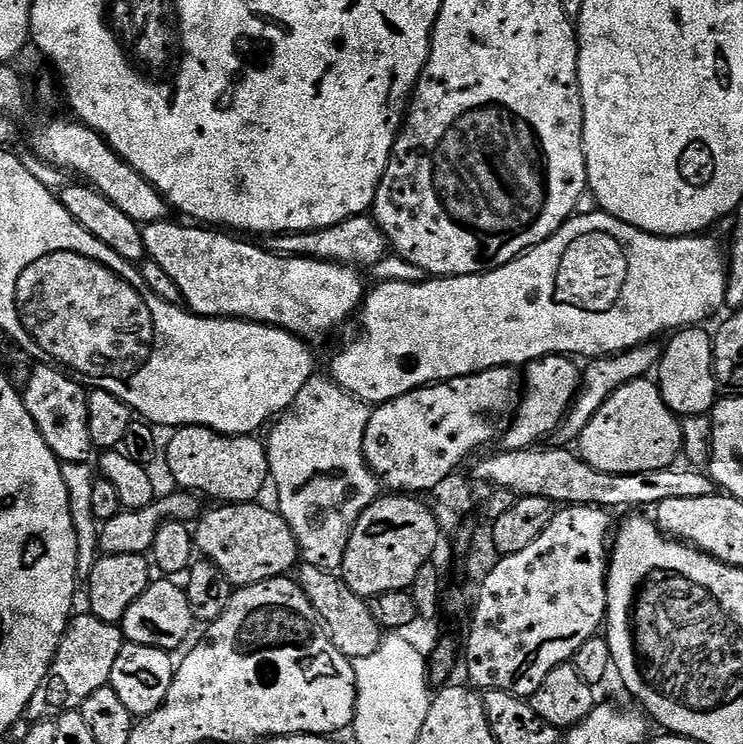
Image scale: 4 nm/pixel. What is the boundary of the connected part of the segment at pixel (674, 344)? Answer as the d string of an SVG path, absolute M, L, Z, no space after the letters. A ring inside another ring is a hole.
M700 326L679 329L667 345L663 345L658 365L660 393L671 412L677 417L707 416L718 403L718 385L714 370L713 337Z

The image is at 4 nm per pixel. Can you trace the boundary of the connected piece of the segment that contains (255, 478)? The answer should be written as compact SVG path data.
M190 426L177 428L166 440L168 472L177 489L213 496L216 502L224 504L251 504L270 480L268 470L268 449L251 436L223 436L212 428Z

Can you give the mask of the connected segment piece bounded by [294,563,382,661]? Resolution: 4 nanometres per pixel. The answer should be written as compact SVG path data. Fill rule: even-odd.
M301 563L295 569L294 579L304 591L304 596L310 598L310 606L320 615L328 637L338 646L340 653L350 661L367 658L378 650L382 639L382 629L374 618L371 603L365 597L355 596L350 586L335 572L318 570L318 566Z

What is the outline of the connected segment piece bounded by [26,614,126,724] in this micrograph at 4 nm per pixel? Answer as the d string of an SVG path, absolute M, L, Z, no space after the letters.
M91 614L73 615L68 621L62 642L56 651L54 662L34 698L30 698L27 719L37 724L43 720L59 720L68 712L75 712L94 694L94 690L109 687L114 674L114 662L125 646L123 631L117 625L102 622L102 618Z

